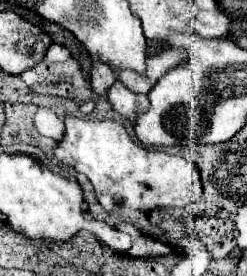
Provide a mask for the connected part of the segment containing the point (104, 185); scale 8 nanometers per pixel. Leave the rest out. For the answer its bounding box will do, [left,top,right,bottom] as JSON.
[54,114,202,212]

